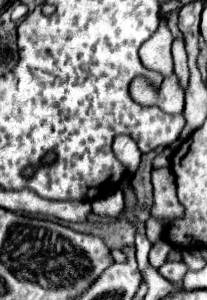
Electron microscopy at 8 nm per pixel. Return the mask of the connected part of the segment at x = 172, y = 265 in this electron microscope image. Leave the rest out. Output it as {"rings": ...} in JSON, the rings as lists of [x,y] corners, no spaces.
{"rings":[[[164,262],[164,264],[158,268],[158,272],[160,272],[166,280],[170,280],[172,284],[178,284],[178,282],[184,278],[184,274],[188,272],[188,268],[186,268],[184,262]]]}

